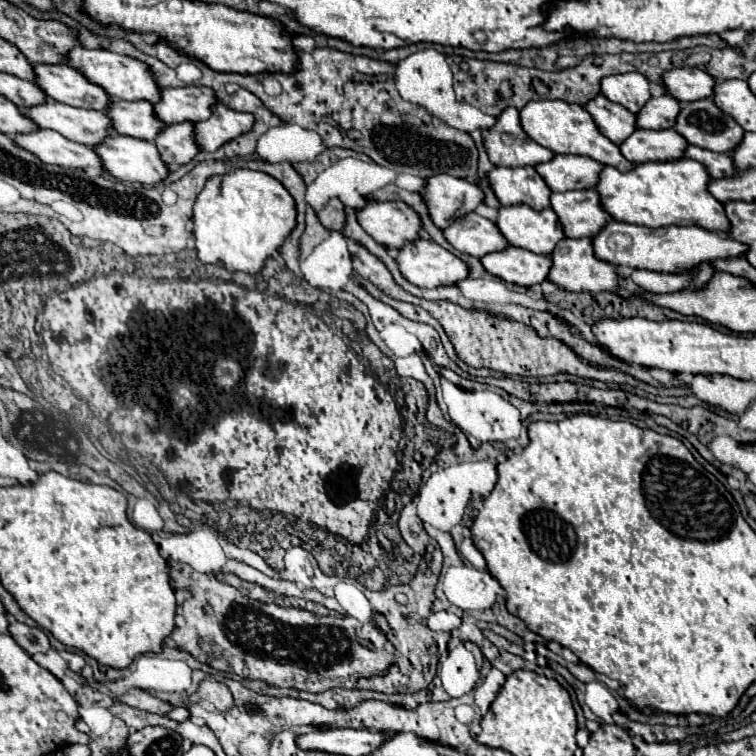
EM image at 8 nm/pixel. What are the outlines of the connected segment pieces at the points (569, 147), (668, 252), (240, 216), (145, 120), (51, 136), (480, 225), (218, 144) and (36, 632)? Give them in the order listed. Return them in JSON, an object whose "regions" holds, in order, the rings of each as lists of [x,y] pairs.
{"regions":[[[[562,100],[528,102],[520,110],[520,120],[522,120],[522,128],[526,130],[526,134],[530,138],[534,138],[534,142],[538,142],[540,146],[550,148],[554,154],[588,156],[606,166],[614,166],[620,172],[630,172],[630,168],[636,168],[634,162],[626,160],[622,156],[622,152],[618,152],[618,146],[614,142],[606,140],[606,136],[602,136],[602,132],[598,132],[598,126],[594,124],[594,120],[590,120],[590,114],[578,104],[566,104]]],[[[612,220],[594,238],[594,252],[600,260],[618,266],[646,268],[654,272],[678,272],[678,268],[694,268],[694,264],[714,264],[714,260],[740,258],[742,252],[746,252],[746,244],[726,240],[726,234],[714,234],[698,226],[646,228]]],[[[234,170],[206,182],[194,206],[194,238],[198,258],[206,264],[258,274],[266,260],[278,252],[296,224],[296,204],[290,192],[270,174],[254,170]]],[[[146,100],[112,102],[112,106],[106,110],[106,114],[112,118],[116,134],[126,134],[126,136],[140,138],[140,140],[152,142],[154,136],[158,136],[158,132],[162,132],[162,128],[166,128],[166,124],[162,124],[162,120],[158,120],[158,116],[154,116],[154,108],[150,108],[150,102],[146,102]]],[[[38,130],[34,134],[16,134],[12,140],[24,150],[36,154],[46,164],[56,164],[64,168],[84,170],[84,168],[102,168],[102,158],[94,148],[66,140],[54,130]]],[[[476,212],[456,218],[444,230],[444,236],[456,250],[470,256],[486,256],[486,252],[506,248],[506,240],[502,240],[502,232],[494,228],[494,222]]],[[[216,106],[212,116],[204,122],[196,122],[196,140],[200,150],[214,152],[222,148],[226,142],[246,134],[254,126],[254,116],[248,112],[238,112],[228,106]]],[[[10,622],[10,632],[12,632],[14,640],[16,640],[28,654],[36,654],[36,652],[46,654],[46,652],[50,650],[48,636],[46,636],[40,628],[30,628],[30,626],[20,624],[20,622]]]]}

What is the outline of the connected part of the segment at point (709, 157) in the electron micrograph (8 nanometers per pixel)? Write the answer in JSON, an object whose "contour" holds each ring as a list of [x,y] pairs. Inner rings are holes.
{"contour":[[[688,146],[686,158],[702,162],[708,168],[712,178],[734,176],[734,172],[738,172],[738,168],[734,168],[734,160],[730,160],[730,154],[718,154],[718,152],[710,152],[710,150],[704,150],[704,148]]]}

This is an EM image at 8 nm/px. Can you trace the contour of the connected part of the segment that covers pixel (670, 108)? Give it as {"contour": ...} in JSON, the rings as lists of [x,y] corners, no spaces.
{"contour":[[[664,94],[660,98],[650,98],[648,104],[636,114],[638,116],[638,128],[648,130],[666,130],[674,128],[674,116],[680,112],[680,102],[672,96]]]}

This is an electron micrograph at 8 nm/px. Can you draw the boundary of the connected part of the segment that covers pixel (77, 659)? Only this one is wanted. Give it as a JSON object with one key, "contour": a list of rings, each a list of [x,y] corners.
{"contour":[[[62,650],[62,652],[58,652],[64,660],[66,660],[66,664],[68,664],[68,668],[72,670],[72,672],[80,672],[82,668],[84,668],[84,658],[82,656],[78,656],[78,654],[74,654],[74,652],[68,652],[68,650]]]}

